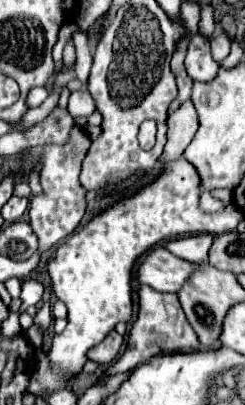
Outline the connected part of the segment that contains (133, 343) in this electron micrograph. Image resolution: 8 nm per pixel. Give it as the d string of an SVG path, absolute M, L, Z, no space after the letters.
M142 285L138 289L138 295L140 295L138 319L134 321L134 325L128 333L126 351L102 373L102 377L106 377L106 373L126 373L156 355L176 353L176 351L194 351L200 347L194 329L190 327L190 323L186 321L186 315L182 313L176 293L160 293L160 291L150 289L148 285Z

